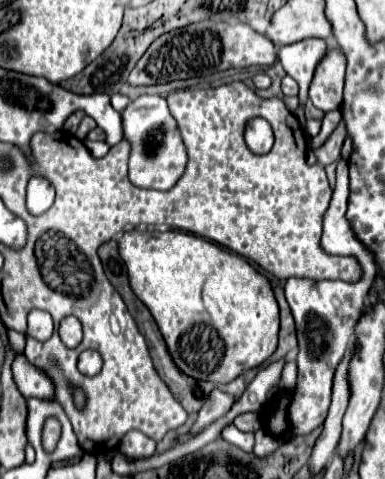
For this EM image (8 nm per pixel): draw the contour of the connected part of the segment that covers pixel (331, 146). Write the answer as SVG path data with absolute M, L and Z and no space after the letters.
M340 122L340 126L332 132L324 144L314 150L316 162L322 164L322 166L328 166L328 164L340 160L340 148L342 148L342 144L344 144L344 138L346 138L346 128L344 128L344 124Z

